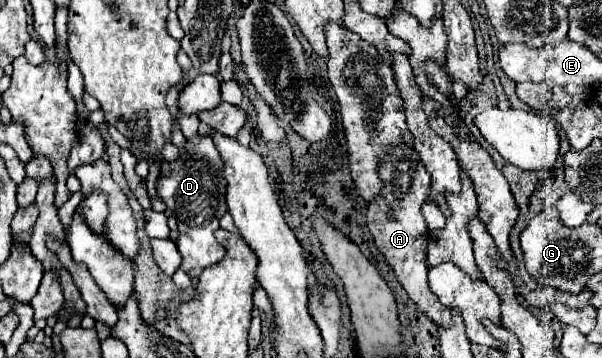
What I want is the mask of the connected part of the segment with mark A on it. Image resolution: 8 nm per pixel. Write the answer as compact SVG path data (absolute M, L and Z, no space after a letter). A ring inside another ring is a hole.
M395 147L389 155L383 157L379 175L383 177L383 193L379 201L373 201L367 209L367 227L371 237L375 239L377 249L385 255L387 263L393 267L399 283L407 291L407 295L417 303L417 307L437 325L437 327L449 327L451 325L451 311L443 309L439 301L435 301L435 293L429 289L427 281L427 225L421 213L421 205L427 199L429 189L429 173L423 169L423 163L419 161L419 155L413 147ZM387 215L393 215L393 219L387 219Z

